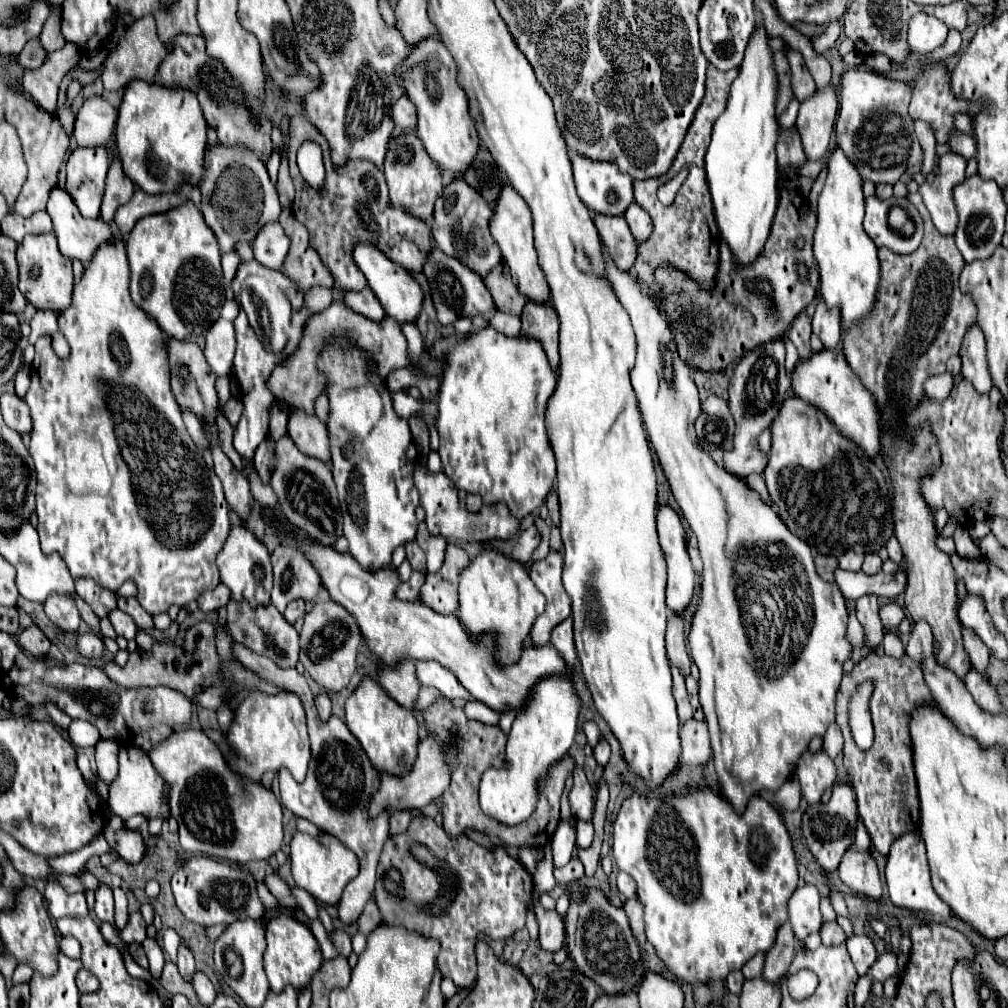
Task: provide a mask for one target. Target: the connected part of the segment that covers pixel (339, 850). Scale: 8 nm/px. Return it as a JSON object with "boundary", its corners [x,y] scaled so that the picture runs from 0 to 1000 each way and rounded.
{"boundary":[[[294,826],[288,836],[288,856],[290,856],[290,868],[294,878],[304,882],[313,894],[321,898],[333,898],[339,890],[341,880],[357,864],[353,846],[347,846],[347,842],[343,842],[343,838],[339,838],[327,826],[317,826],[313,830],[306,826]]]}

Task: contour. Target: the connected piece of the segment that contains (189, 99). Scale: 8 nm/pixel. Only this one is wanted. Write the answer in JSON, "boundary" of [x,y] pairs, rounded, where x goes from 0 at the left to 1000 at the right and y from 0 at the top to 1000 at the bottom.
{"boundary":[[[137,78],[129,80],[117,106],[115,146],[125,174],[145,191],[169,191],[179,180],[196,184],[204,146],[204,118],[192,90],[185,86],[165,88]]]}

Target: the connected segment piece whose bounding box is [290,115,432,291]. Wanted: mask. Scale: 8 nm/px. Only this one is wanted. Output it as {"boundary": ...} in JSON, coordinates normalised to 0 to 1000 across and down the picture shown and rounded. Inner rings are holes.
{"boundary":[[[304,114],[290,116],[288,170],[292,172],[290,180],[294,186],[290,211],[306,227],[308,245],[317,253],[319,261],[325,265],[327,273],[331,275],[331,285],[337,289],[359,289],[363,285],[363,277],[359,275],[359,271],[351,271],[351,259],[349,259],[349,245],[359,239],[371,241],[401,267],[419,269],[419,259],[423,257],[423,251],[429,247],[425,223],[421,219],[415,219],[413,215],[399,211],[399,207],[391,207],[387,203],[385,186],[379,168],[375,168],[367,160],[357,160],[357,158],[343,160],[341,164],[331,164],[327,158],[327,148],[323,142],[319,142],[319,138],[321,136],[304,118]],[[302,140],[313,140],[321,148],[323,178],[317,189],[308,186],[294,166],[294,152]]]}

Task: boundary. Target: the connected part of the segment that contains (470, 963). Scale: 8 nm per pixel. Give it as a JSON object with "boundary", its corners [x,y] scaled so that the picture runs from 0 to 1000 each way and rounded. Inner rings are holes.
{"boundary":[[[417,809],[411,811],[407,816],[407,822],[399,828],[391,828],[385,832],[379,850],[377,850],[377,860],[375,860],[375,874],[373,874],[373,884],[371,892],[377,900],[379,912],[385,918],[401,918],[409,924],[421,926],[423,930],[431,930],[437,934],[438,941],[435,947],[435,961],[438,969],[444,969],[452,975],[452,979],[468,979],[473,969],[471,939],[473,928],[482,926],[488,932],[504,932],[508,930],[514,922],[520,920],[522,914],[522,898],[526,894],[526,878],[530,880],[526,868],[522,862],[518,862],[516,854],[506,850],[500,842],[490,842],[484,844],[464,830],[442,830],[440,822],[437,822],[429,811]],[[411,838],[423,840],[427,844],[427,850],[421,852],[421,858],[413,854]],[[393,864],[397,868],[397,874],[393,876],[393,882],[385,882],[383,874],[389,872],[387,866]]]}

